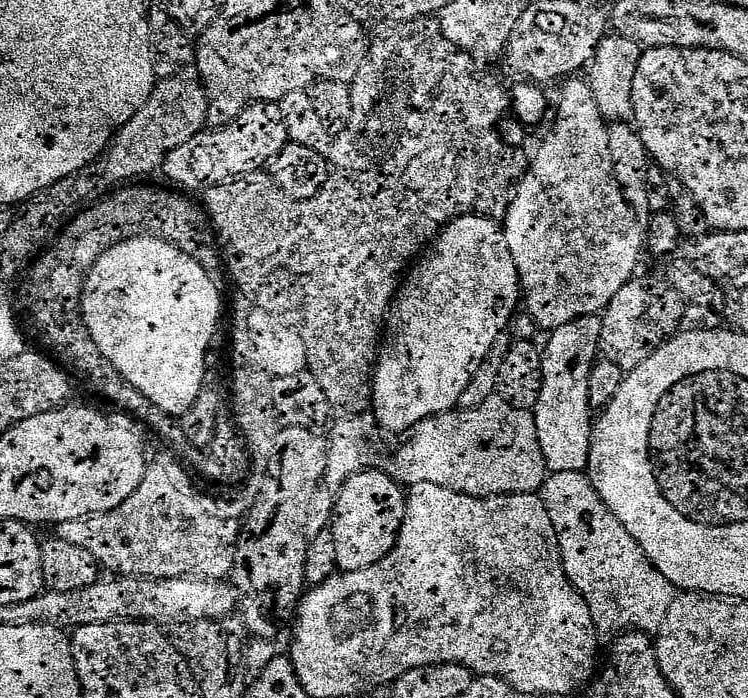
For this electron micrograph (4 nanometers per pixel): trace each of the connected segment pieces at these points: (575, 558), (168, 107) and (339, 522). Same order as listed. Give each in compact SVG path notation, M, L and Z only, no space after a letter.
M553 472L544 482L542 499L554 522L568 580L590 606L597 633L624 634L629 630L659 633L678 589L644 556L634 538L609 512L583 472Z
M177 74L161 79L138 114L134 114L134 118L130 118L130 122L122 125L113 136L112 143L99 161L101 174L112 186L148 178L144 176L150 175L155 168L157 171L167 156L182 146L182 142L190 142L190 138L205 131L208 124L208 94L195 79L183 80L182 77Z
M361 470L340 487L336 496L336 511L330 525L332 552L336 555L336 568L341 572L357 572L374 566L390 550L394 550L404 524L406 492L387 471Z

